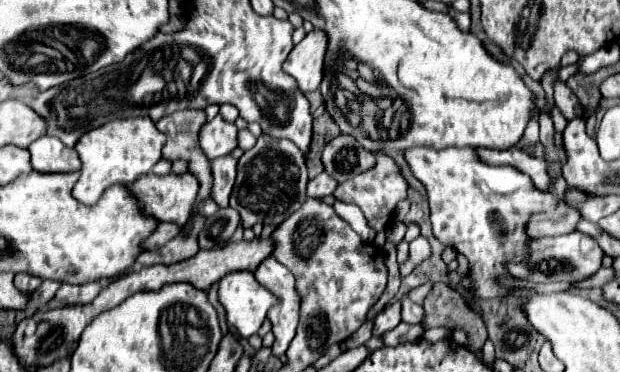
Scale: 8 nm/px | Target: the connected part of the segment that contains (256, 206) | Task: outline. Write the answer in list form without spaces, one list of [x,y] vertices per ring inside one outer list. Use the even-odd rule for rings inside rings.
[[[258,137],[258,143],[246,151],[238,161],[238,177],[232,189],[230,207],[240,213],[242,225],[252,227],[254,223],[282,223],[290,213],[300,209],[306,201],[306,183],[300,183],[294,173],[290,173],[292,155],[282,149],[278,139]],[[288,165],[288,169],[286,169]]]

